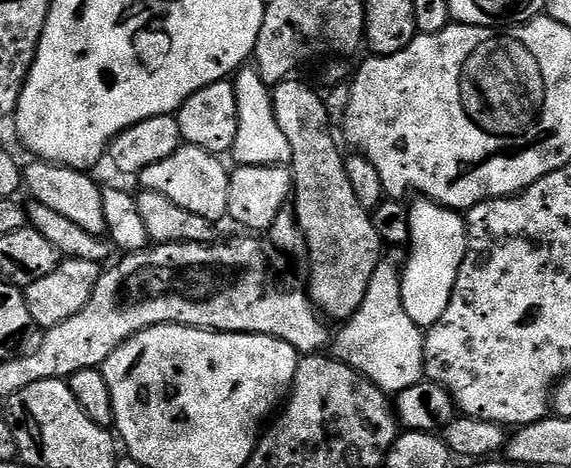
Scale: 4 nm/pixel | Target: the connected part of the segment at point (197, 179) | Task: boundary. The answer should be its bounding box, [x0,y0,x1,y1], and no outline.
[139,145,230,224]

